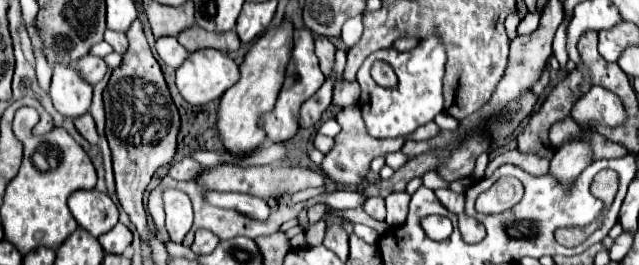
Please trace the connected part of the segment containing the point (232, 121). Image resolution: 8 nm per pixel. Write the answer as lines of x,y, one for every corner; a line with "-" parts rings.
285,17
279,27
267,29
255,41
255,45
247,51
247,55
239,67
241,79
223,93
221,105
219,105
217,127
219,127
219,135
223,139
223,145
229,153
245,155
265,141
265,133
263,133
263,129
259,129
257,121
265,111
271,111
271,107
275,105
275,99
283,85
285,67
291,59
291,49
293,49
293,23
291,23
291,19

